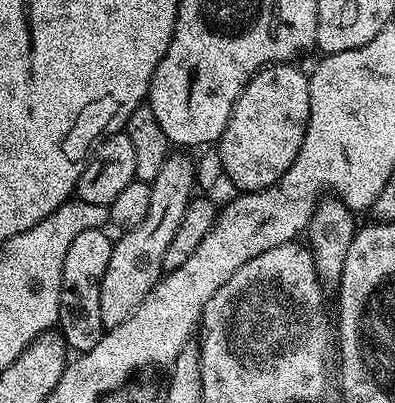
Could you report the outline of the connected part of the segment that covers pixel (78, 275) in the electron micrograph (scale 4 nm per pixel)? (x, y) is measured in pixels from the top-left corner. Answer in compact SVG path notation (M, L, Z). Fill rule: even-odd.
M98 227L89 229L76 236L72 248L65 257L63 272L63 305L59 314L61 333L68 330L99 330L105 333L106 321L102 316L100 298L102 296L103 279L107 274L108 262L114 251L113 237L106 234L106 230ZM92 314L92 316L90 316ZM94 318L94 320L90 320Z

